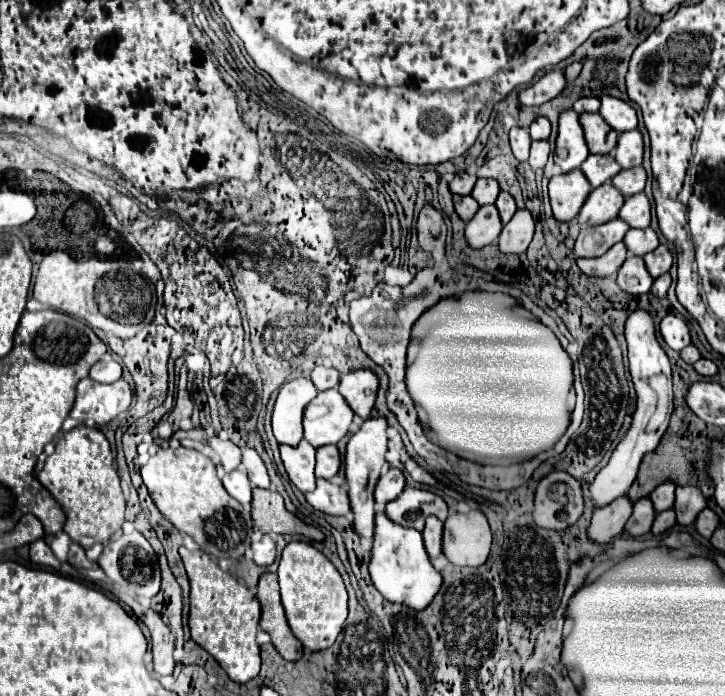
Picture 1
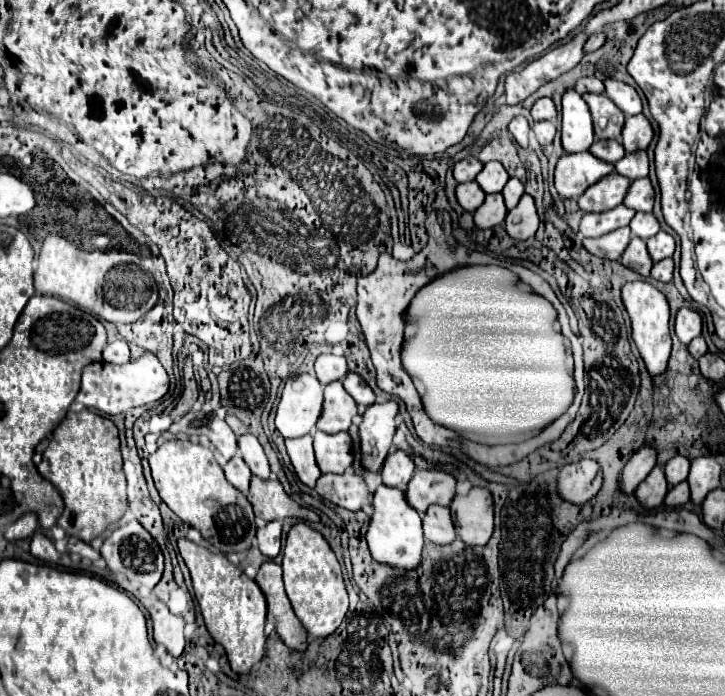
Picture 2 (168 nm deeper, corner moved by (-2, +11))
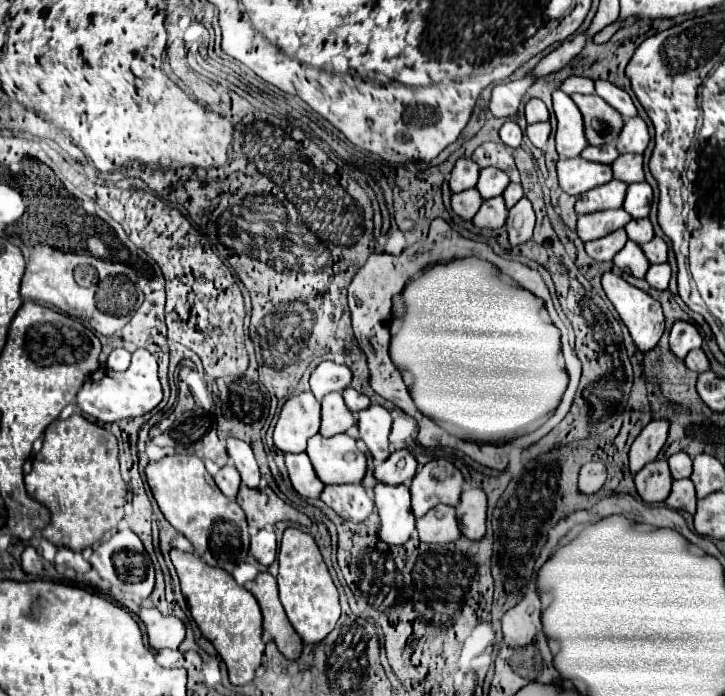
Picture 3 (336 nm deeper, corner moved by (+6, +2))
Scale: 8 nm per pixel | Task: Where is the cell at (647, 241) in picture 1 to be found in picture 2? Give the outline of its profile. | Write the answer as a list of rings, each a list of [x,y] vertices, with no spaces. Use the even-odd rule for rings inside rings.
[[[635,213],[629,227],[631,227],[631,233],[641,237],[643,241],[647,241],[649,237],[659,233],[659,221],[655,219],[653,213]]]

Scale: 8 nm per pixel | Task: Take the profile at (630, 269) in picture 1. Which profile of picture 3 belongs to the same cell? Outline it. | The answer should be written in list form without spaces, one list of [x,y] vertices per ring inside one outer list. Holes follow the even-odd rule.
[[[629,240],[629,242],[623,246],[623,250],[613,258],[613,264],[615,264],[619,270],[623,270],[623,272],[627,272],[627,274],[631,274],[631,276],[635,276],[635,278],[645,278],[645,272],[647,272],[647,268],[649,268],[649,262],[647,262],[647,258],[645,258],[641,246],[635,244],[635,242],[631,242],[631,240]]]

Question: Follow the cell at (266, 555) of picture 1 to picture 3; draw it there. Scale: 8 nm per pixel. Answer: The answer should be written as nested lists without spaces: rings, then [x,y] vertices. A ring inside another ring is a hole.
[[[259,530],[255,536],[251,536],[251,552],[253,556],[263,564],[263,566],[271,566],[275,560],[275,550],[277,550],[277,542],[275,542],[275,532],[271,530]]]

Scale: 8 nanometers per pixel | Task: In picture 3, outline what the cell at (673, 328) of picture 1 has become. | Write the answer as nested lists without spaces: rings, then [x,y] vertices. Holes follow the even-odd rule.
[[[677,320],[671,328],[669,336],[669,348],[677,358],[685,358],[689,350],[701,348],[701,334],[699,330],[685,320]]]

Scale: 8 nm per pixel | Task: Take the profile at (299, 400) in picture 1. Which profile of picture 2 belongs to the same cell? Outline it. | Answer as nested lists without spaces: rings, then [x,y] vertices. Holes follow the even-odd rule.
[[[301,373],[289,379],[277,407],[277,431],[287,437],[303,437],[315,429],[323,411],[323,385],[315,375]]]

